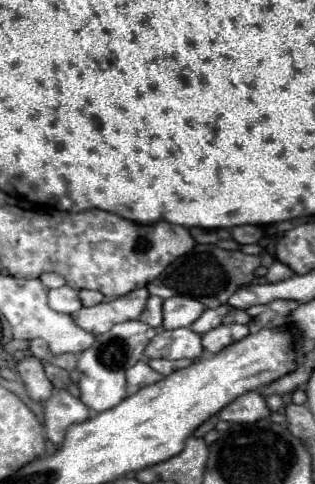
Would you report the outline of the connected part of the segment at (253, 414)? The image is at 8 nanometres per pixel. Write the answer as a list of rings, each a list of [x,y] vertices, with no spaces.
[[[249,391],[235,401],[231,401],[227,407],[223,407],[213,419],[215,421],[231,421],[231,423],[255,423],[269,415],[269,409],[265,405],[265,399],[257,391]]]

